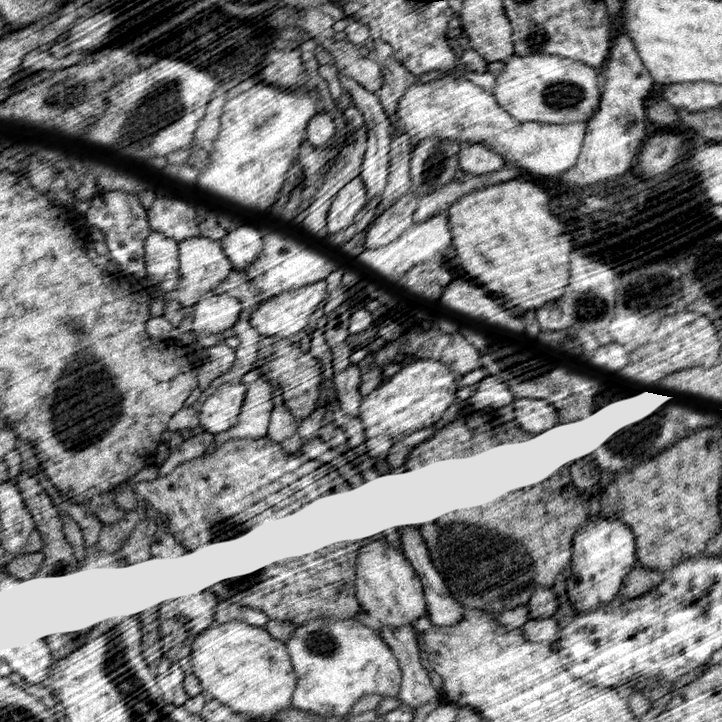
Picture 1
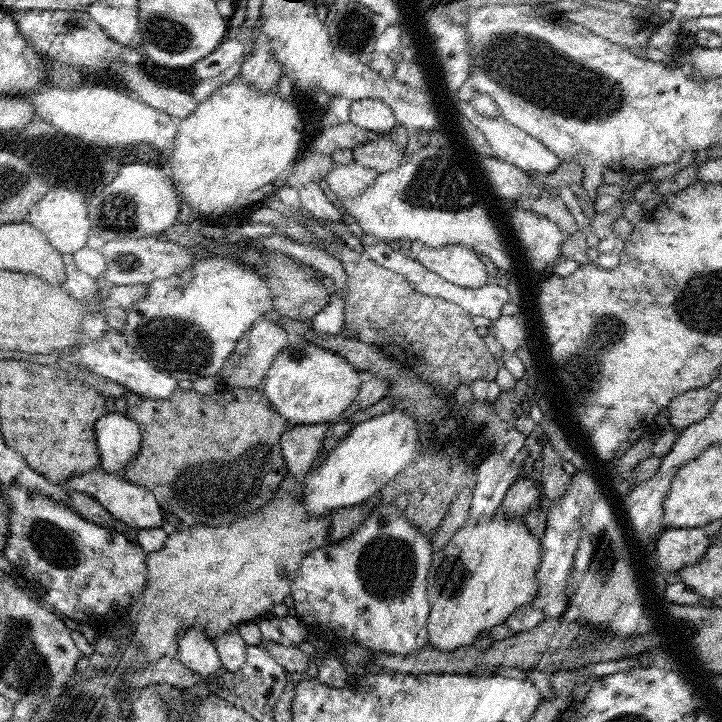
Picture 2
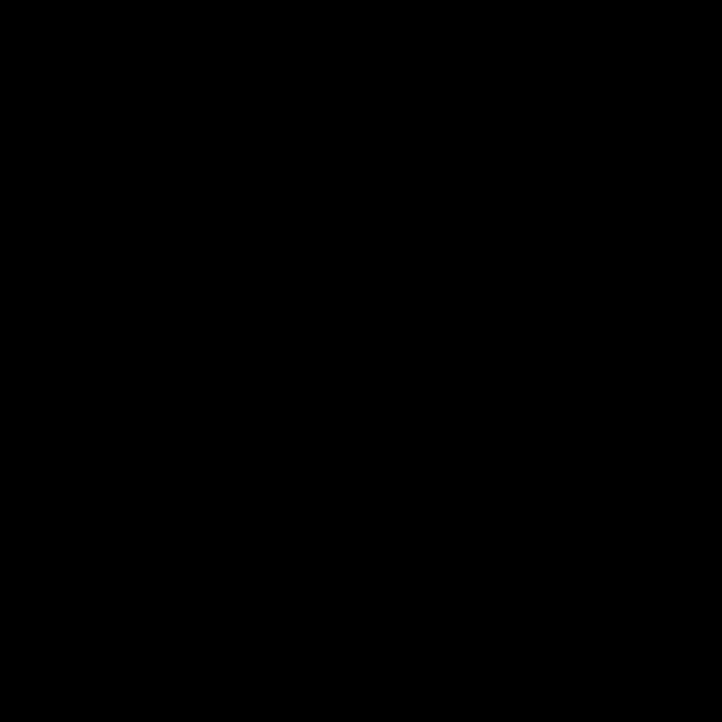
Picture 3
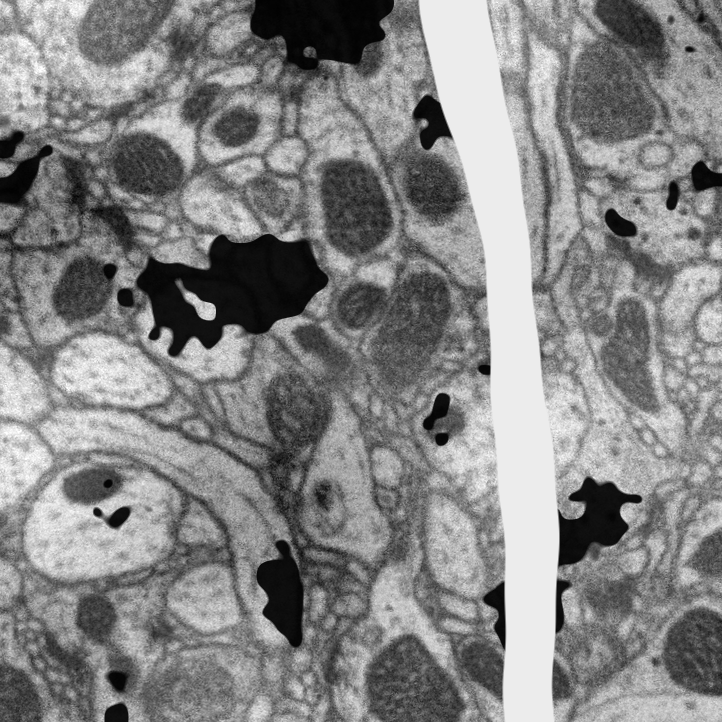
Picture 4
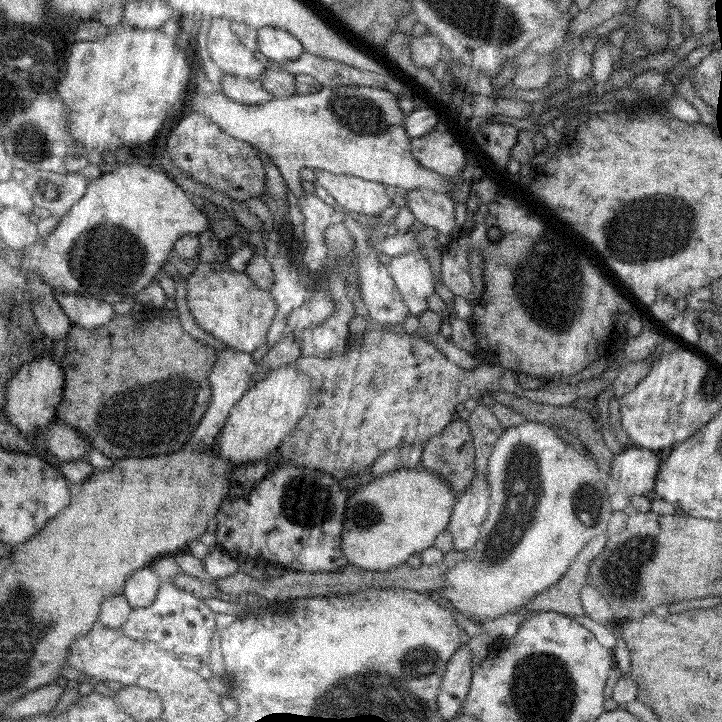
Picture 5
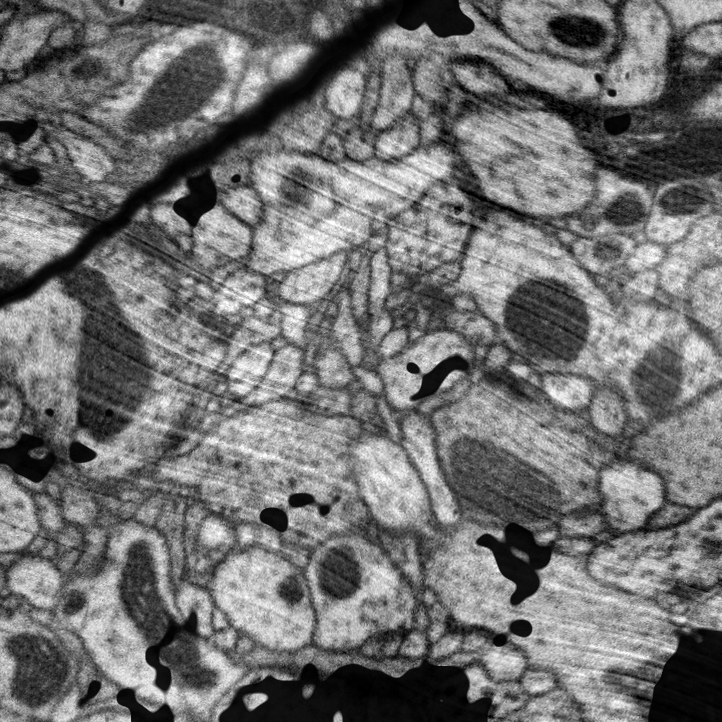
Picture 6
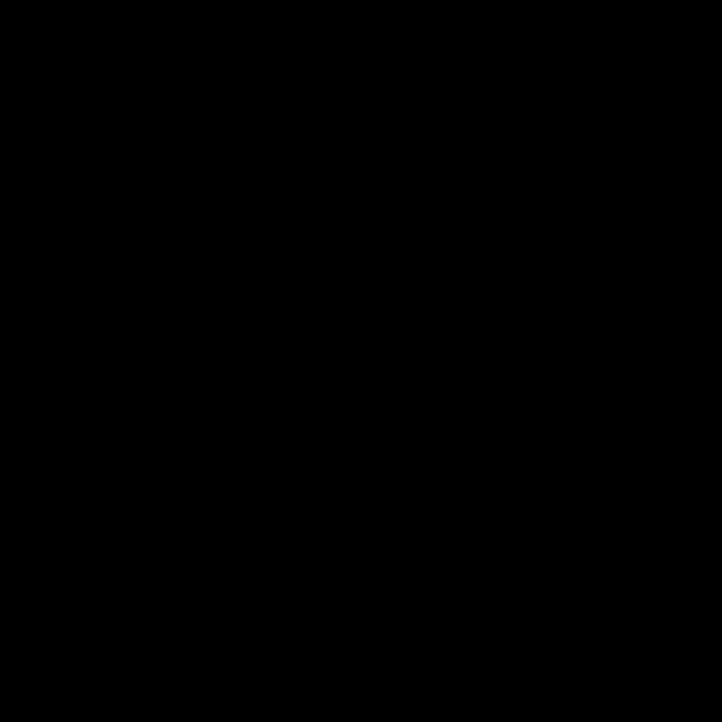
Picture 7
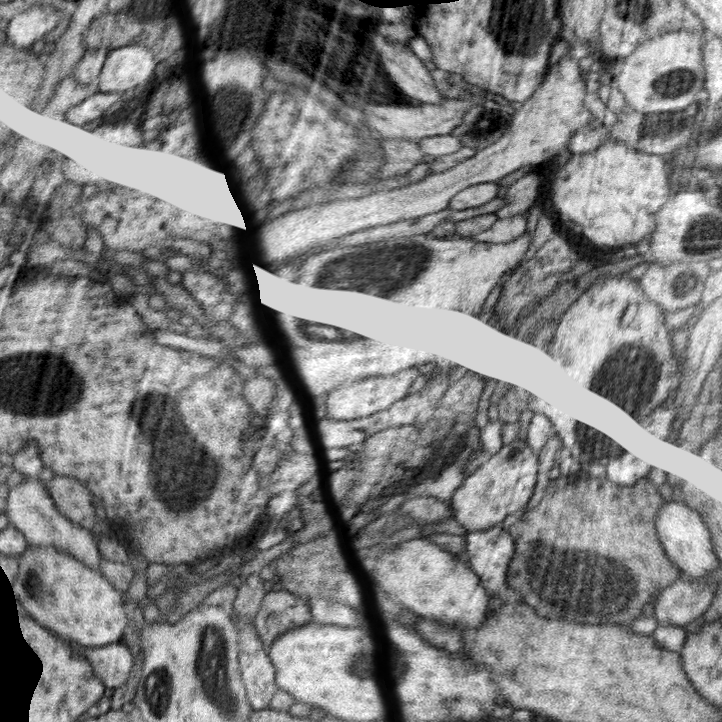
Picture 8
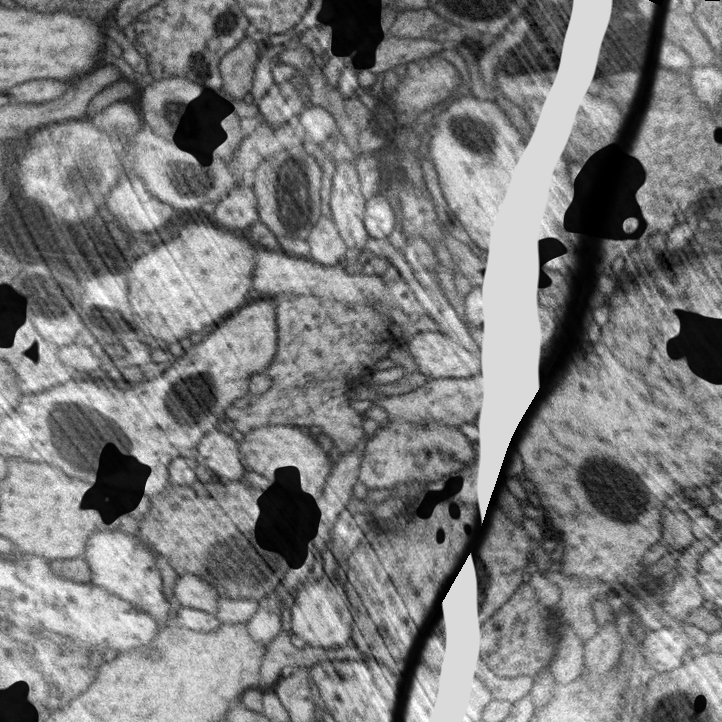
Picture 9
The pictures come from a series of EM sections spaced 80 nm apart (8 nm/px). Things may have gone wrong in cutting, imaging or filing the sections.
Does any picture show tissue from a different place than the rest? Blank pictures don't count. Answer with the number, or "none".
4

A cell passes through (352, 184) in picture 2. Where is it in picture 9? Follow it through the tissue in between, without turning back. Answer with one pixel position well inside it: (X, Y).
(327, 248)

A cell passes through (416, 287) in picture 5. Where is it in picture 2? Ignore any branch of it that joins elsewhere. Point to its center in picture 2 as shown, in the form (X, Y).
(512, 332)

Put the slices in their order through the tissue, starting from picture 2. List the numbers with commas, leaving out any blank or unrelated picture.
2, 8, 5, 6, 1, 9

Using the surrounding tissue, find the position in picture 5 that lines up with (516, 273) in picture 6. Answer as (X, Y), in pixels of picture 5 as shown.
(134, 211)

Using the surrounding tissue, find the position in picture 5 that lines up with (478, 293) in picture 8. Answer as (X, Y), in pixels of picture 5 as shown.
(281, 155)

